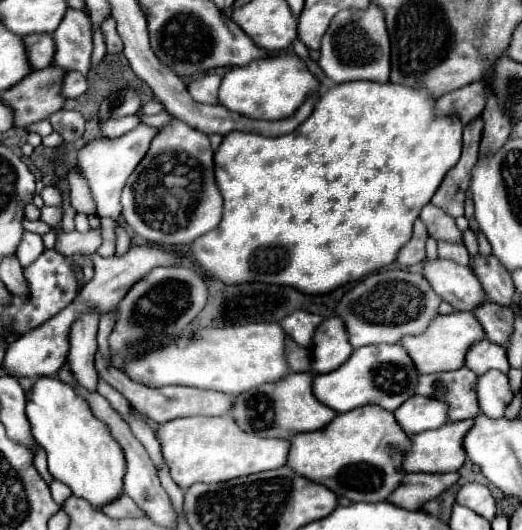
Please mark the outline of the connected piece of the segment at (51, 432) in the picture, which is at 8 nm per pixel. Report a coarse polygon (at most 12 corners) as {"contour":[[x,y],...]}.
{"contour":[[33,383],[27,417],[49,473],[101,509],[125,457],[73,387]]}

